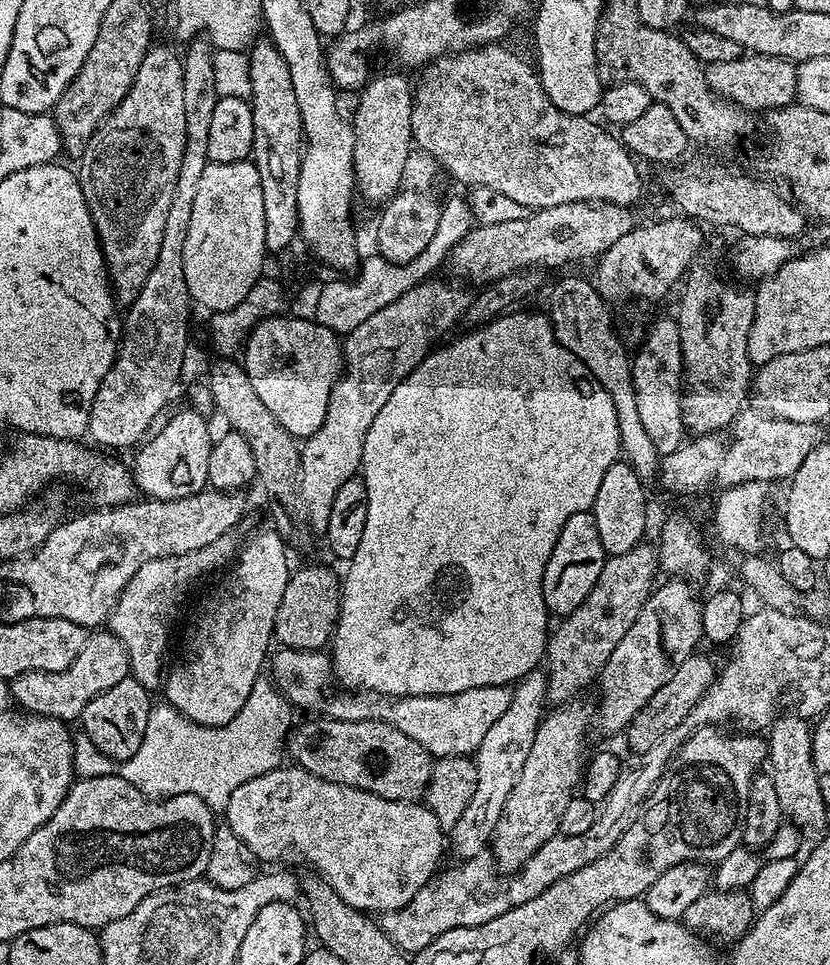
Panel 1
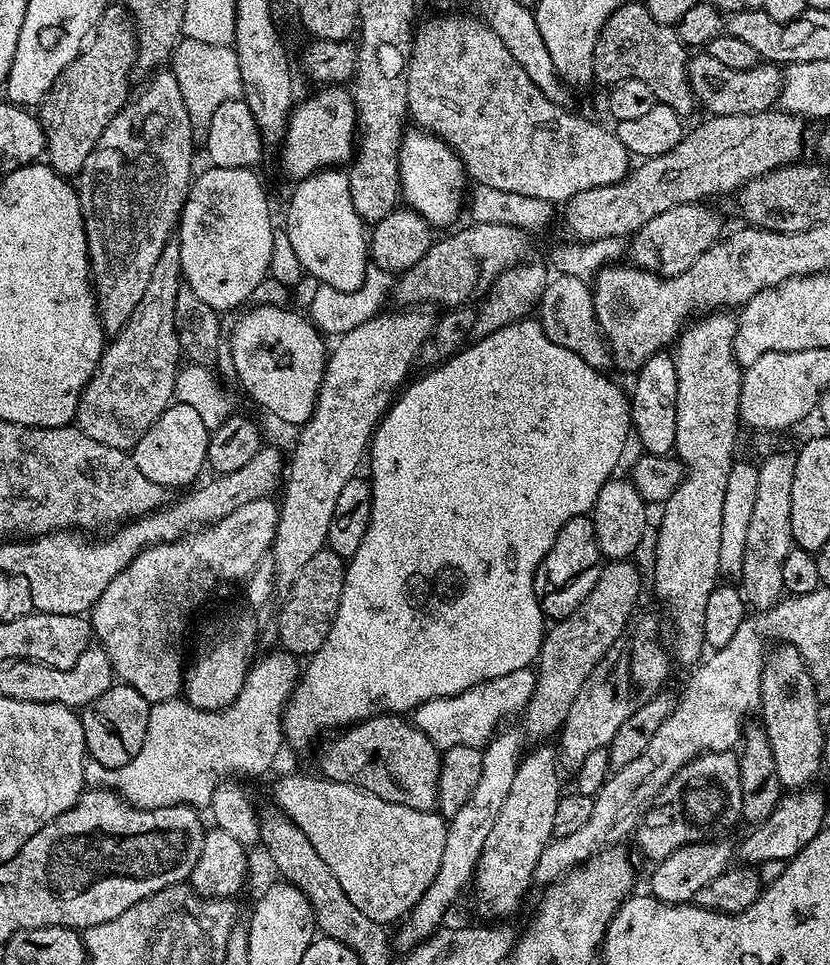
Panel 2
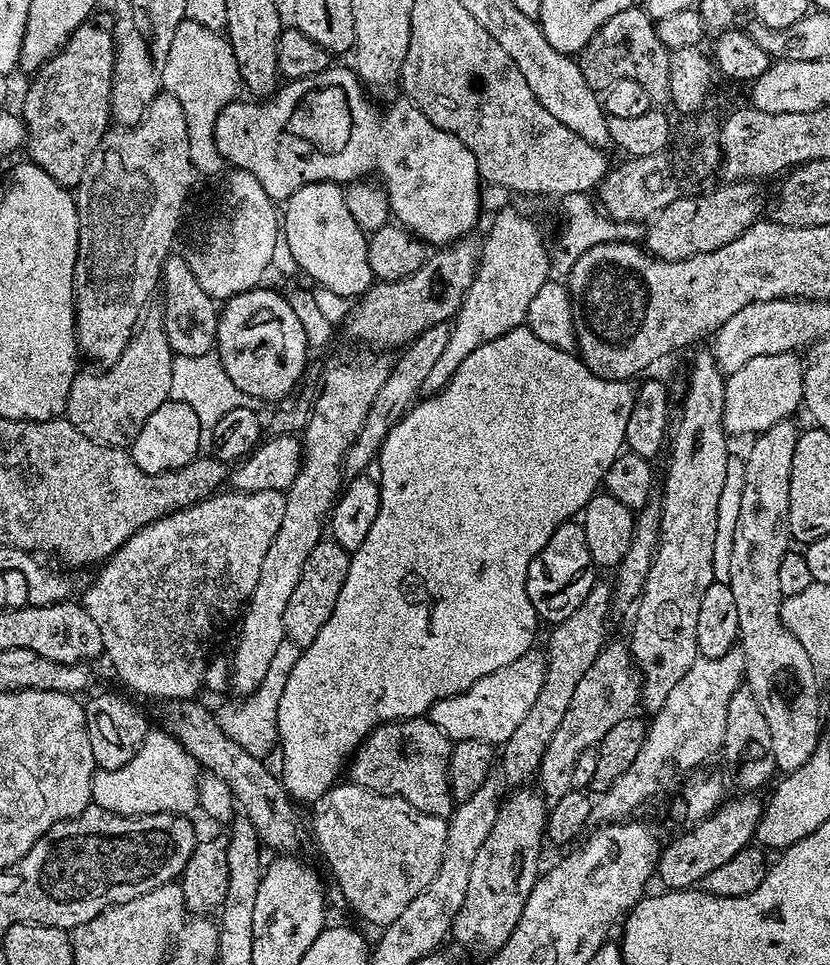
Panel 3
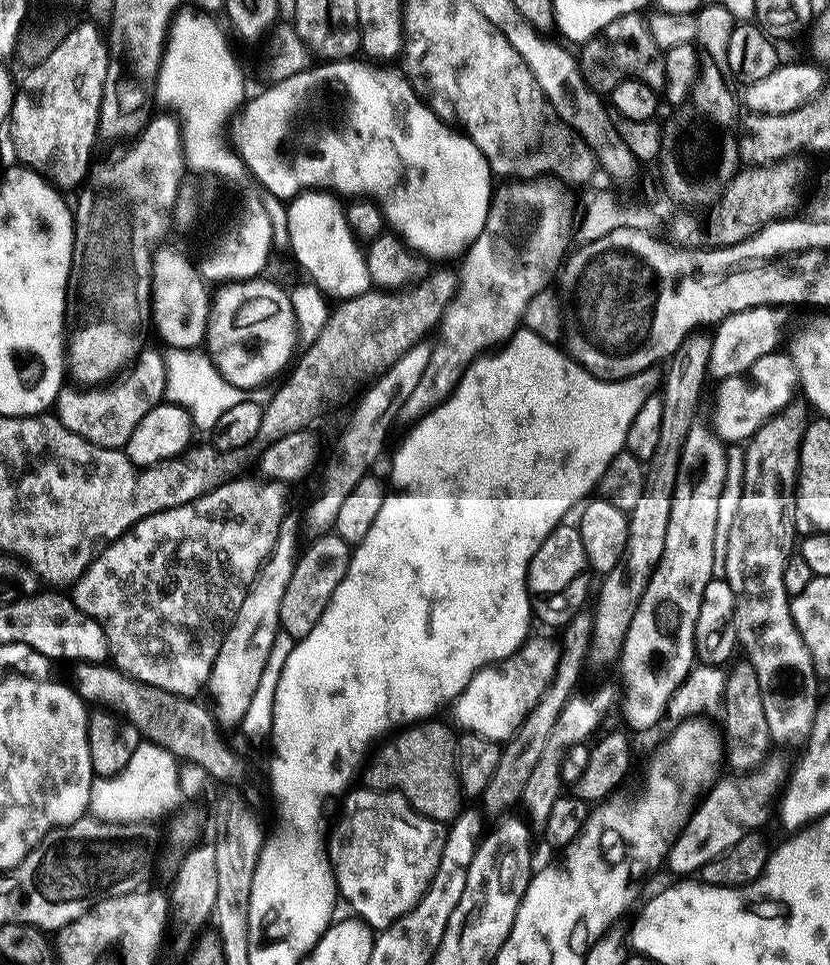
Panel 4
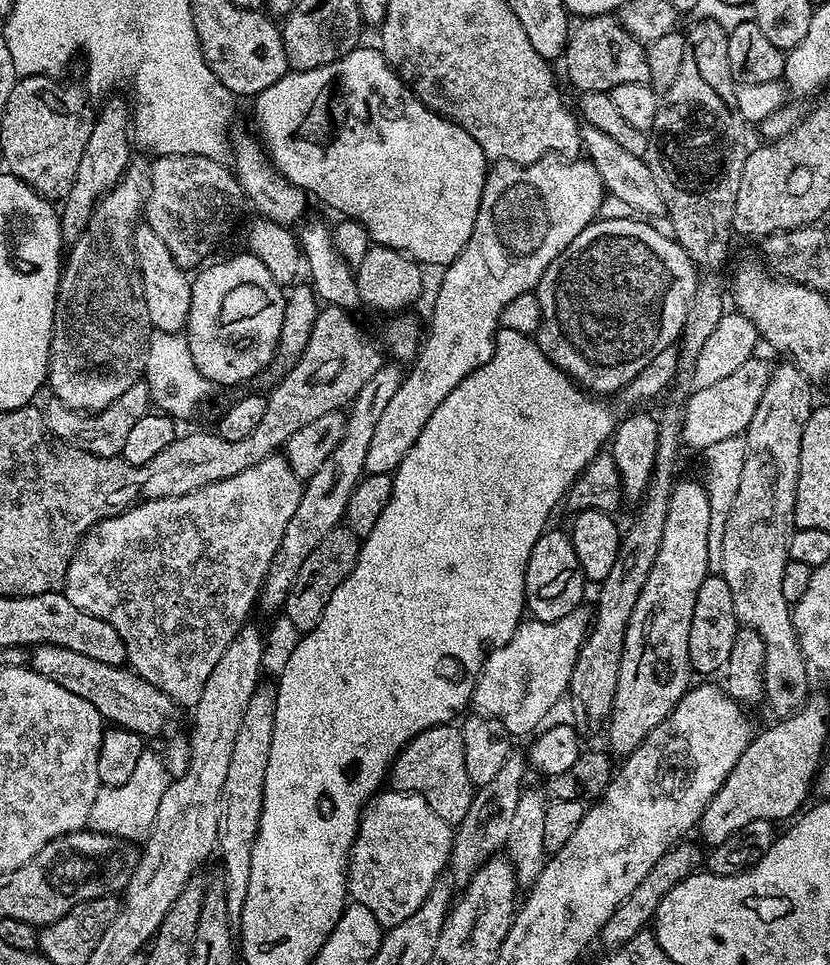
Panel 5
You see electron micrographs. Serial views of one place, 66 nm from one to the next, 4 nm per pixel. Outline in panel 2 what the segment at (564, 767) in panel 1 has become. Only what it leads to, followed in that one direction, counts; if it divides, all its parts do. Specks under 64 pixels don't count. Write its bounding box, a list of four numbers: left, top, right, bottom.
[474,746,562,916]

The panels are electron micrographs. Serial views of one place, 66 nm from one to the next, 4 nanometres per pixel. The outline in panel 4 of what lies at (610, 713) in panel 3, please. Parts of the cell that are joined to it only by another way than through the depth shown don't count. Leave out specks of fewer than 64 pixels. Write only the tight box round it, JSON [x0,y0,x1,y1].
[522,688,618,830]

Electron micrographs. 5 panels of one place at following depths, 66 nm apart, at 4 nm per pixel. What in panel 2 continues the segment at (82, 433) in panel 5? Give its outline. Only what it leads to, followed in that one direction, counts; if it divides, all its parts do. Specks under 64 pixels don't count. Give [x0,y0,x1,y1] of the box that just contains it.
[75,278,182,452]

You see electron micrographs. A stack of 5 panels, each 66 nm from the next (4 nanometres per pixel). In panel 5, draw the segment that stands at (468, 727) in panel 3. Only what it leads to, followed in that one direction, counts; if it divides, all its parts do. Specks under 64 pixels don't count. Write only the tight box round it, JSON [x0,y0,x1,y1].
[472,608,590,737]

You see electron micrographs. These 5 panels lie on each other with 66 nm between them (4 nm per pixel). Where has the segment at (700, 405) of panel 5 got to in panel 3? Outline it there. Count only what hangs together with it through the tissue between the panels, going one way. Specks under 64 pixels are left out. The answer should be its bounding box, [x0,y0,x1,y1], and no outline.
[724,351,804,437]

